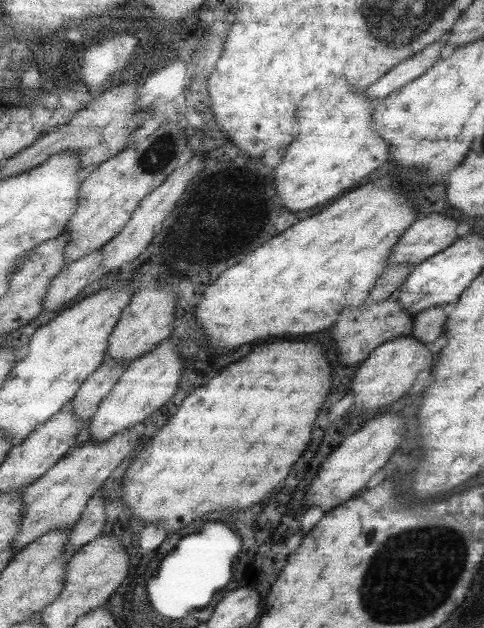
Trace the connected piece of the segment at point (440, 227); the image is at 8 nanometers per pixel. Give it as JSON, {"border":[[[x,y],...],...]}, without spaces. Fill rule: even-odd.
{"border":[[[437,212],[429,214],[423,222],[417,220],[415,226],[407,229],[403,238],[399,239],[399,244],[395,244],[387,262],[389,265],[411,266],[427,260],[455,242],[453,238],[457,239],[457,226],[460,223],[449,214],[437,216]]]}

